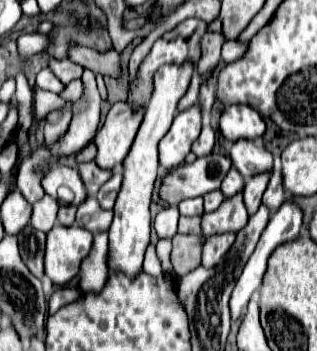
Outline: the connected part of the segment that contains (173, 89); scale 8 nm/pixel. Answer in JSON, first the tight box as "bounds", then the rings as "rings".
{"bounds":[107,62,193,278],"rings":[[[183,62],[183,64],[163,64],[155,72],[155,90],[153,98],[145,108],[143,122],[139,126],[137,138],[131,146],[129,156],[123,162],[123,186],[117,198],[117,204],[113,208],[115,218],[109,228],[109,254],[107,254],[107,266],[109,274],[113,272],[123,272],[127,278],[137,278],[143,266],[143,256],[149,244],[151,236],[151,214],[149,214],[149,204],[151,204],[151,192],[153,184],[157,178],[157,168],[159,168],[159,158],[157,158],[157,144],[169,130],[175,108],[179,98],[187,92],[189,82],[193,76],[193,64]]]}

